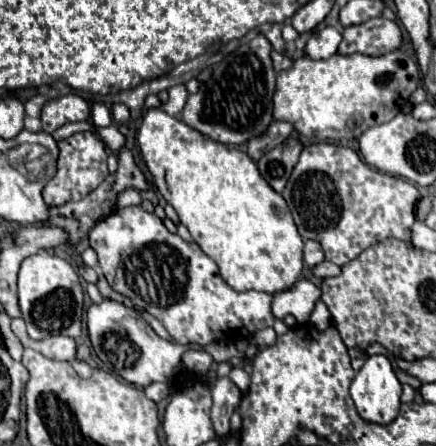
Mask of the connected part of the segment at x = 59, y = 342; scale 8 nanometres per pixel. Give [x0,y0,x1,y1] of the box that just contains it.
[23,335,77,361]

